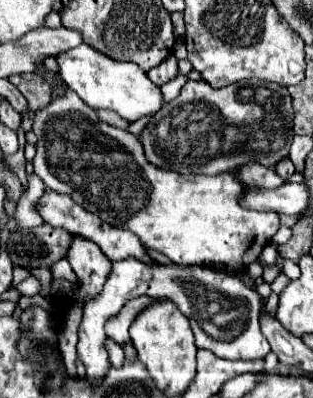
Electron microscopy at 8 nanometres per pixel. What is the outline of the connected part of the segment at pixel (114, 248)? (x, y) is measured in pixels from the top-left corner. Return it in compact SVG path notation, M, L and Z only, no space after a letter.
M47 189L45 195L37 201L35 205L37 213L43 217L43 223L45 225L51 225L51 227L61 227L61 229L67 229L71 235L81 235L85 239L91 239L93 243L97 243L101 247L101 251L107 255L109 261L121 261L121 259L127 259L127 257L135 257L143 263L151 263L151 265L159 265L155 263L145 247L141 245L141 241L137 239L137 235L133 231L127 231L127 229L121 229L121 227L113 227L109 223L105 223L99 215L93 215L91 211L83 209L79 203L75 203L73 199L69 199L69 195L63 195L63 193L57 193L57 191L51 191Z

